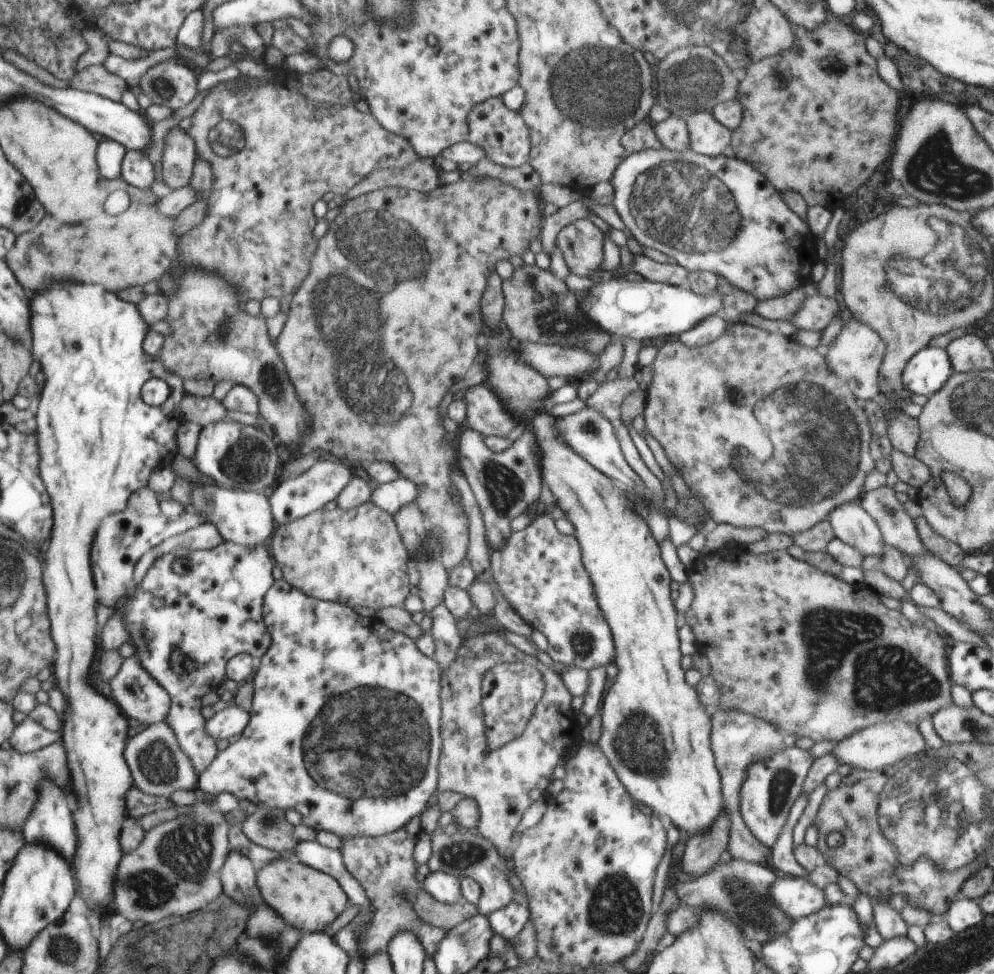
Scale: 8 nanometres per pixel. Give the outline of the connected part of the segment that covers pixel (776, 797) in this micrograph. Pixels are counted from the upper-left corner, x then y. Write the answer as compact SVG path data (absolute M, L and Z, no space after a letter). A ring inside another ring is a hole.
M792 745L791 748L783 748L775 752L775 756L767 757L767 760L755 761L746 771L746 780L741 788L741 807L739 812L746 823L746 827L767 848L777 842L782 828L789 818L790 808L797 802L801 794L802 784L813 766L813 756L809 751L804 751Z

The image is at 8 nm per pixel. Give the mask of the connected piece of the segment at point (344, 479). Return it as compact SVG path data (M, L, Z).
M319 460L305 474L291 479L283 480L273 490L270 496L272 511L278 524L287 524L295 519L305 517L315 511L323 510L331 500L343 492L343 489L351 482L351 465L335 460Z

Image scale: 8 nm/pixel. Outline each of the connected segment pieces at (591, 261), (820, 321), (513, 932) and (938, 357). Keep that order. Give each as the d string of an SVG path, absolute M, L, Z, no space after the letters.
M577 219L560 229L554 240L574 278L588 277L601 269L605 235L589 219Z
M815 293L801 302L790 322L799 331L821 332L839 312L834 298Z
M513 901L486 917L492 932L499 934L507 942L519 934L519 930L529 918L528 907Z
M938 346L922 348L907 360L902 371L903 386L913 394L934 395L952 373L946 350Z

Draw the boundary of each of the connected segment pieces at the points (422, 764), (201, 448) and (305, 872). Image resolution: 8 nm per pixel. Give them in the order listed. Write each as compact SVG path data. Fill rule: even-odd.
M283 577L273 582L273 586L267 590L263 598L263 620L271 632L272 643L253 677L255 696L250 712L250 722L240 739L219 751L215 762L207 768L206 772L200 774L199 794L214 798L220 792L229 792L238 799L253 802L258 809L272 808L285 811L292 809L302 815L301 824L317 831L333 832L343 839L377 838L377 836L389 835L390 832L405 827L406 823L409 823L425 808L429 796L435 792L435 778L438 778L438 774L435 774L435 766L437 766L437 756L441 756L442 746L442 740L439 740L439 701L441 700L439 680L442 680L442 674L439 674L438 664L435 664L432 658L421 654L417 646L413 646L410 637L387 628L377 618L361 617L351 607L344 604L311 597L289 584Z
M227 418L202 427L193 460L198 469L219 486L257 492L262 492L267 486L275 487L277 468L281 466L279 448L267 432Z
M279 858L267 863L258 873L258 887L267 901L289 926L302 933L323 932L325 927L337 920L343 911L356 900L351 899L346 889L330 874L295 858Z

